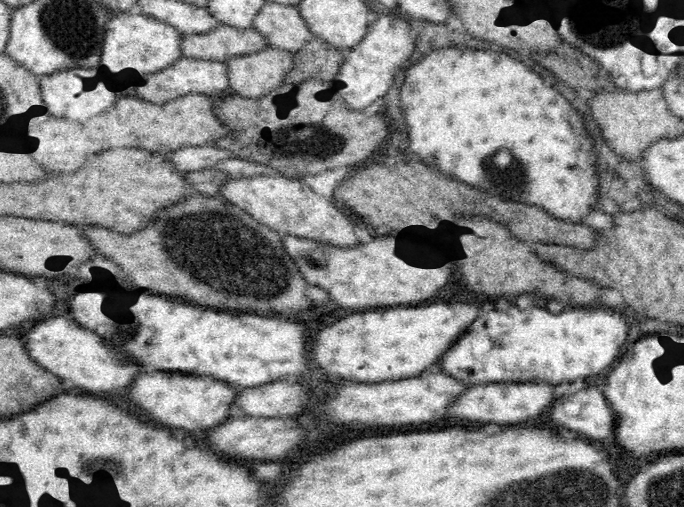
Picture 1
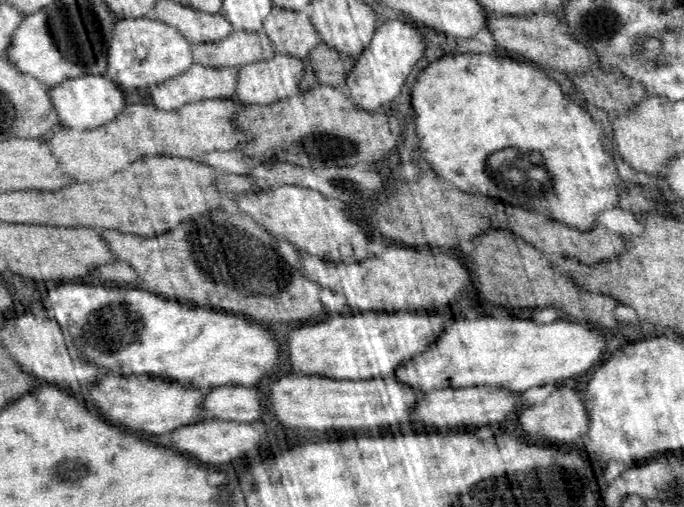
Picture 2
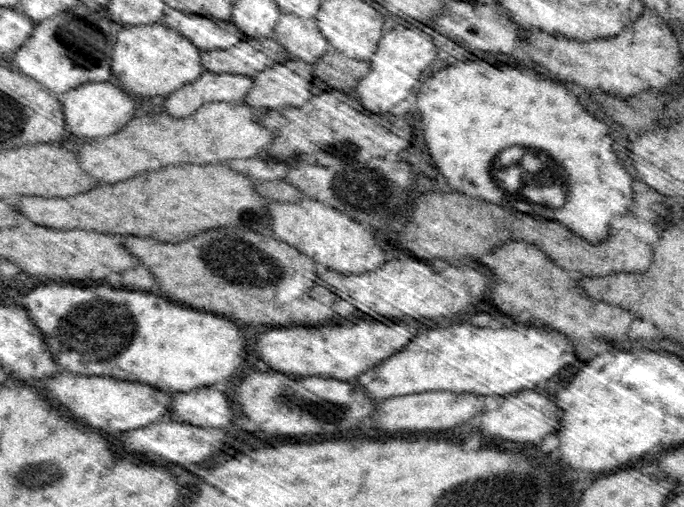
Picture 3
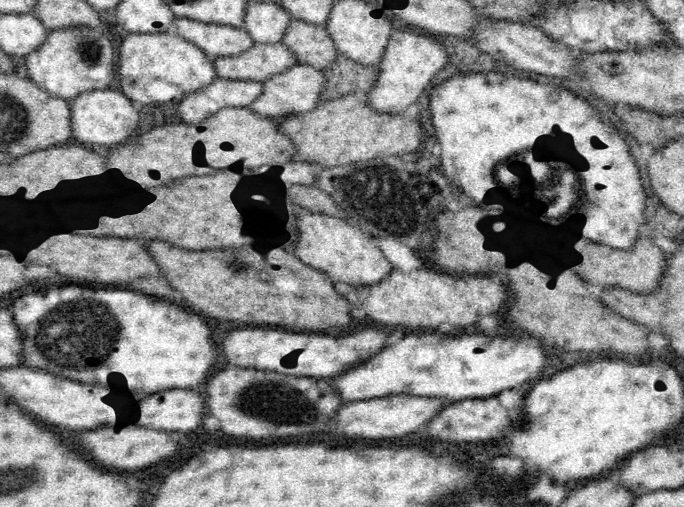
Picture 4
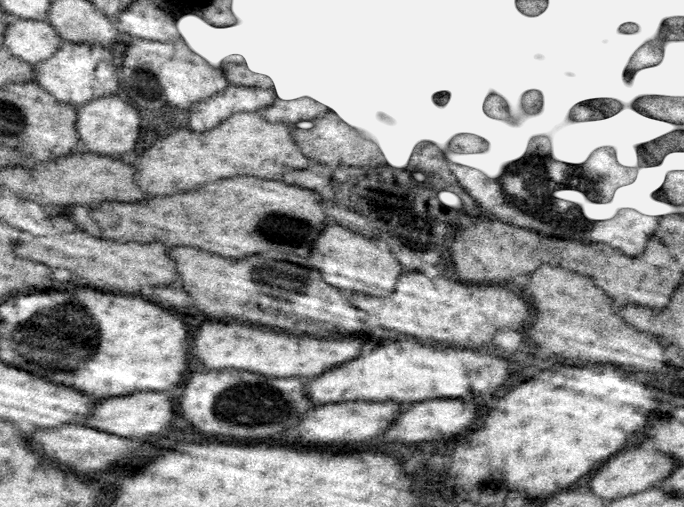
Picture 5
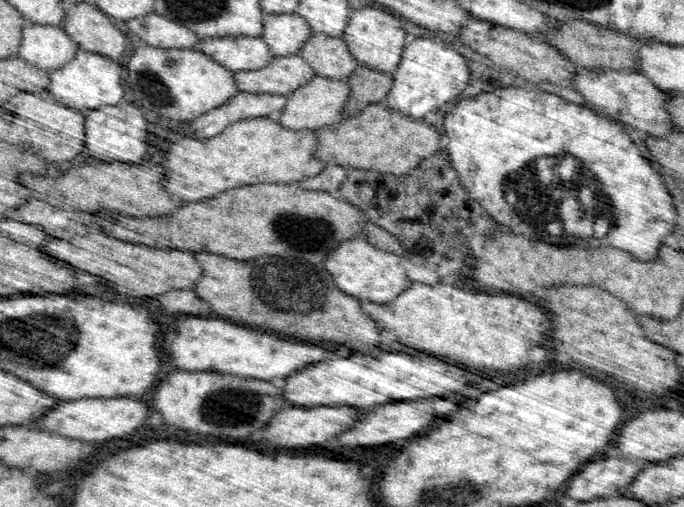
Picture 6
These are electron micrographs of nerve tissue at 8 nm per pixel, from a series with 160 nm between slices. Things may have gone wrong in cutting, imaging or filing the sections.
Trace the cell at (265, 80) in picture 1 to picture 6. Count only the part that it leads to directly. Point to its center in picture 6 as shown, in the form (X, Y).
(318, 105)

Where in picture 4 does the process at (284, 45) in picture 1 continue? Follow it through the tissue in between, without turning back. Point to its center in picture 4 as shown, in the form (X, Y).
(311, 44)

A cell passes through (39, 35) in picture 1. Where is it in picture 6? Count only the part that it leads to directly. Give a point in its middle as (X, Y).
(92, 81)

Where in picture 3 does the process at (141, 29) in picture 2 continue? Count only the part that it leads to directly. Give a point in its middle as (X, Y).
(149, 60)

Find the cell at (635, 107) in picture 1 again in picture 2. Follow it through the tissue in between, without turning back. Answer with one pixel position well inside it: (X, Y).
(660, 130)

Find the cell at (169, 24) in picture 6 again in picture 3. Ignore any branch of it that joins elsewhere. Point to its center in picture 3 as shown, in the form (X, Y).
(133, 3)

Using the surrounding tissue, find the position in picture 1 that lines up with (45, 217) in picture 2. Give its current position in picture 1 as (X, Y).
(45, 217)

